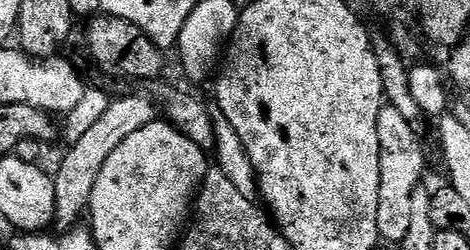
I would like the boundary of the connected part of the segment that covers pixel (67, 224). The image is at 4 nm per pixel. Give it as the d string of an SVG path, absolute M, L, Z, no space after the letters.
M131 95L121 99L114 98L104 115L91 126L88 132L81 136L79 141L73 143L62 159L57 175L53 179L53 201L55 204L55 223L61 229L69 229L78 222L82 214L86 214L92 187L95 185L97 174L104 161L111 152L127 137L143 130L145 126L152 125L158 120L159 115L154 105L145 97Z

